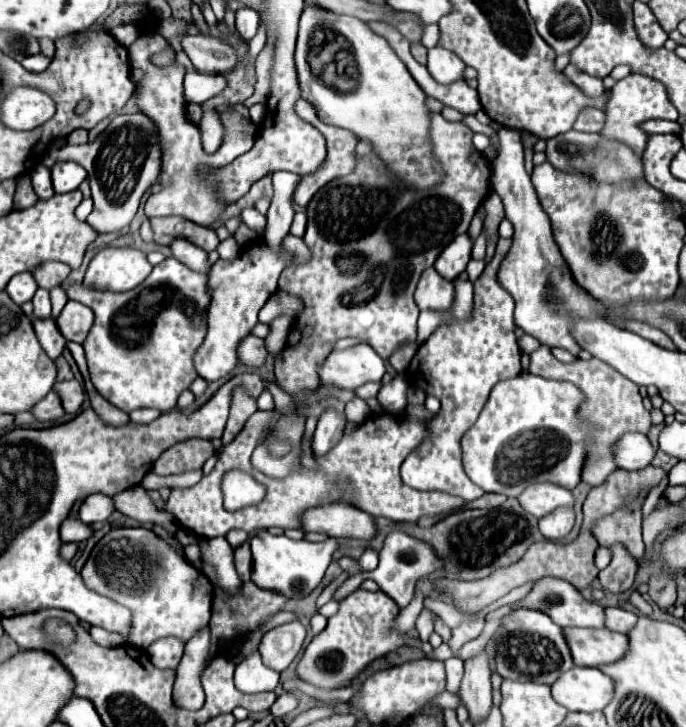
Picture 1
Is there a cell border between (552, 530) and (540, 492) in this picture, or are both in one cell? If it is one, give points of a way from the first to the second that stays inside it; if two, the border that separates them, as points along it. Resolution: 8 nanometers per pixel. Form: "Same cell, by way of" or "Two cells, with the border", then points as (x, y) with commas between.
Two cells, with the border (538, 520), (541, 519), (541, 517), (546, 517), (549, 513), (551, 513), (551, 511), (554, 511), (559, 507), (571, 506), (573, 508)

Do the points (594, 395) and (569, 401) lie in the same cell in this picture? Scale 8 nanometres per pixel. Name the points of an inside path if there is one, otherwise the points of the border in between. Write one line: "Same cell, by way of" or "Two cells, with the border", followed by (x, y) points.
Two cells, with the border (552, 380), (566, 381), (580, 389), (580, 392), (584, 395), (584, 401), (579, 405), (578, 418), (580, 422), (590, 425)

